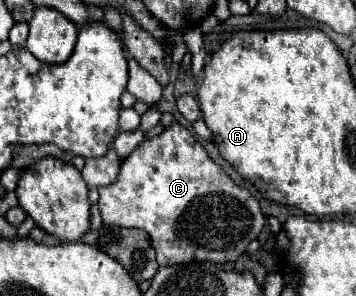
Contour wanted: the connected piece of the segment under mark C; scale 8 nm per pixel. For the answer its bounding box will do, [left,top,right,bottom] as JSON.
[97,122,265,266]

